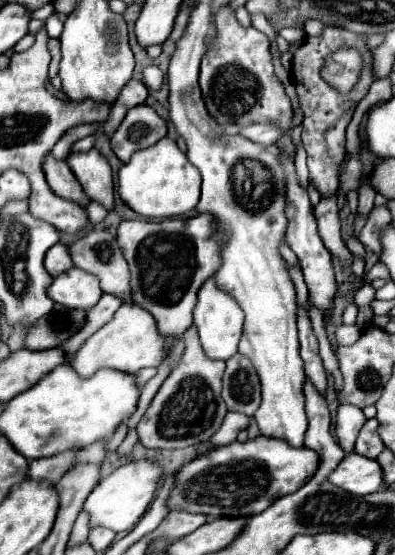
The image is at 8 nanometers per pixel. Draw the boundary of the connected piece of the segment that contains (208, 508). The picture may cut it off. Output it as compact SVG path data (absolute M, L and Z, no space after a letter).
M264 435L250 439L246 443L234 441L228 447L212 449L196 457L194 461L186 463L176 475L176 485L174 485L174 491L170 493L168 507L172 511L202 513L202 515L212 515L212 517L252 517L268 509L272 501L276 501L280 495L298 491L304 483L308 483L308 479L312 479L316 469L318 469L318 455L316 451L308 447L292 447L284 443L282 439L272 439Z

